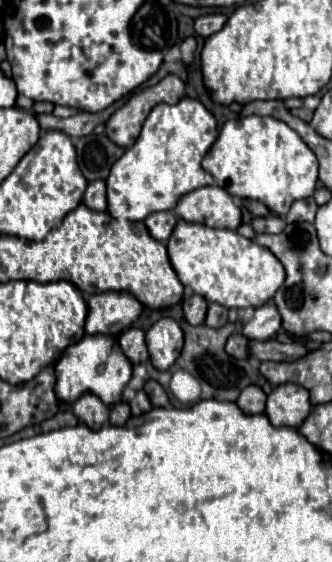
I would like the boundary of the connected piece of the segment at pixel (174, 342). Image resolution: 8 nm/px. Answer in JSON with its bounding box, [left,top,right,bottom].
[145,318,183,370]

